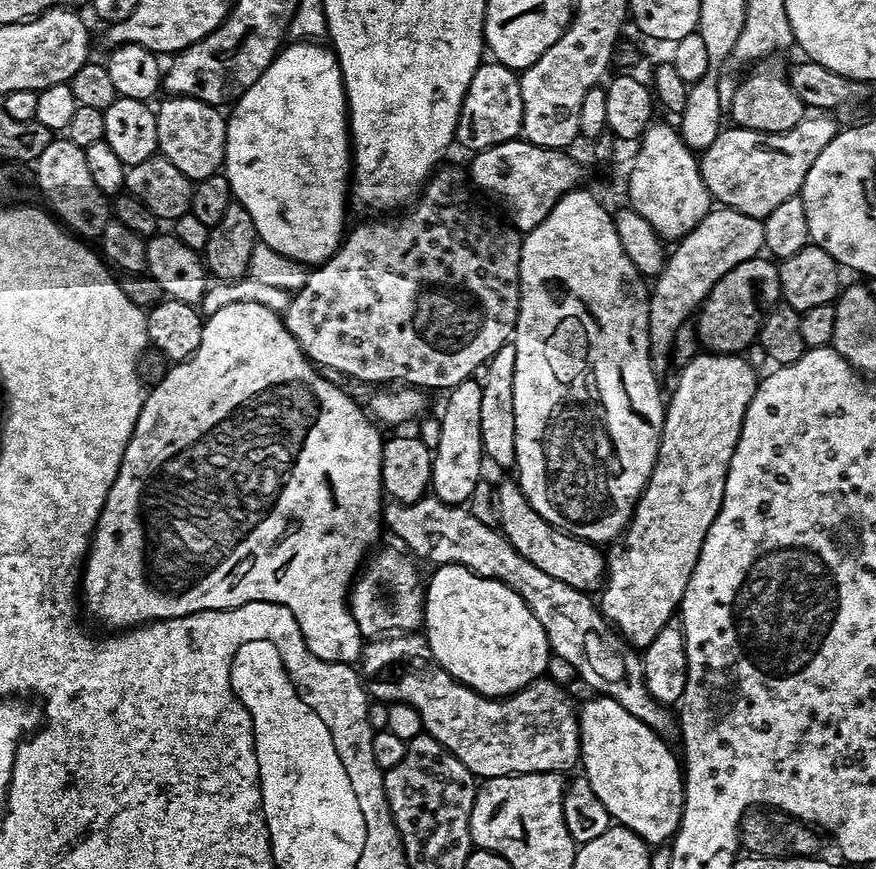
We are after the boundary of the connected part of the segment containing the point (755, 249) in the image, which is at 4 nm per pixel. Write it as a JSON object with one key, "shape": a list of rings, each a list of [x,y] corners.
{"shape":[[[716,206],[673,248],[676,249],[667,253],[664,269],[655,276],[648,297],[648,353],[652,356],[653,369],[660,374],[670,368],[678,330],[693,319],[718,278],[730,274],[738,262],[746,262],[765,251],[764,221],[733,208]]]}

